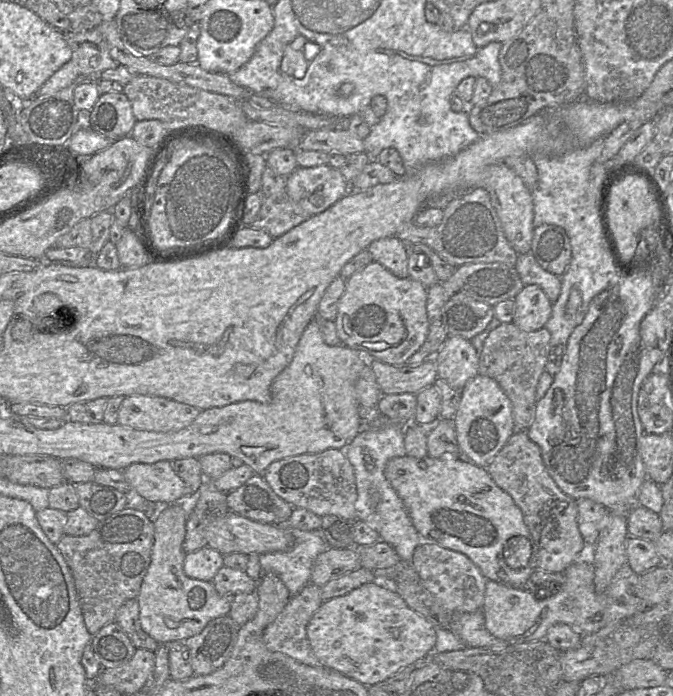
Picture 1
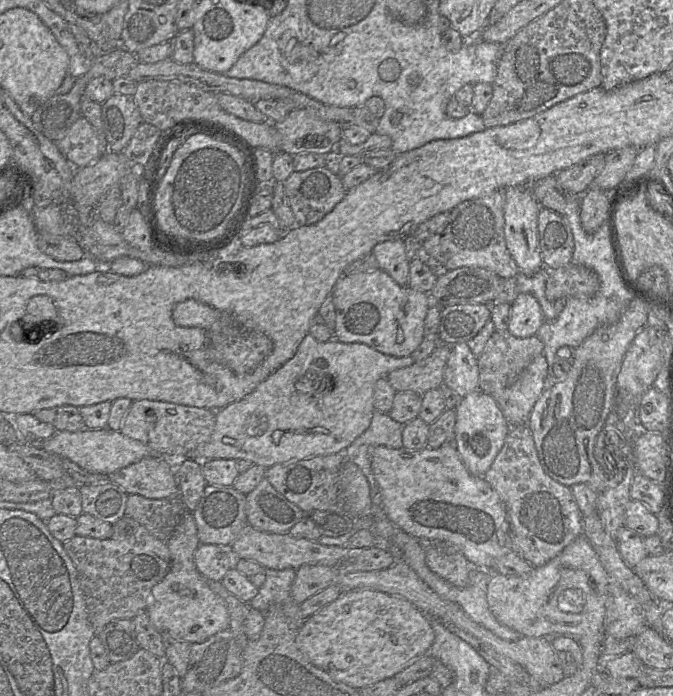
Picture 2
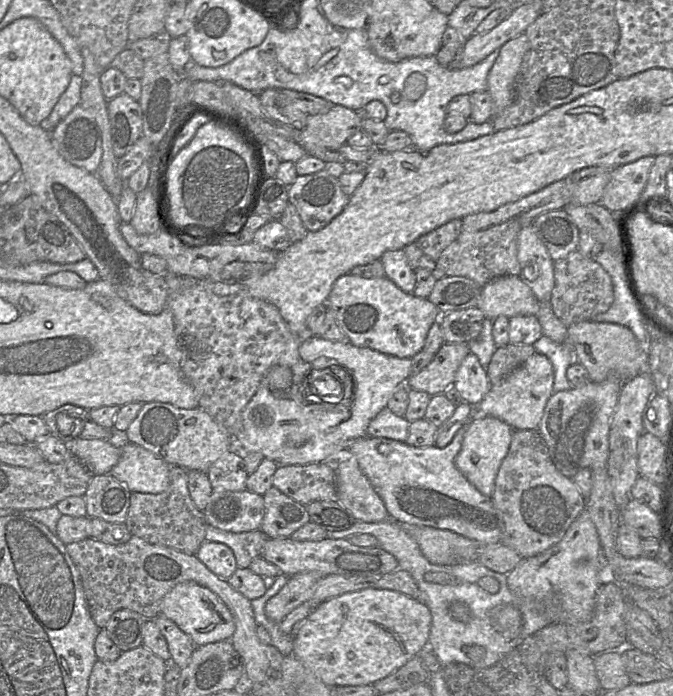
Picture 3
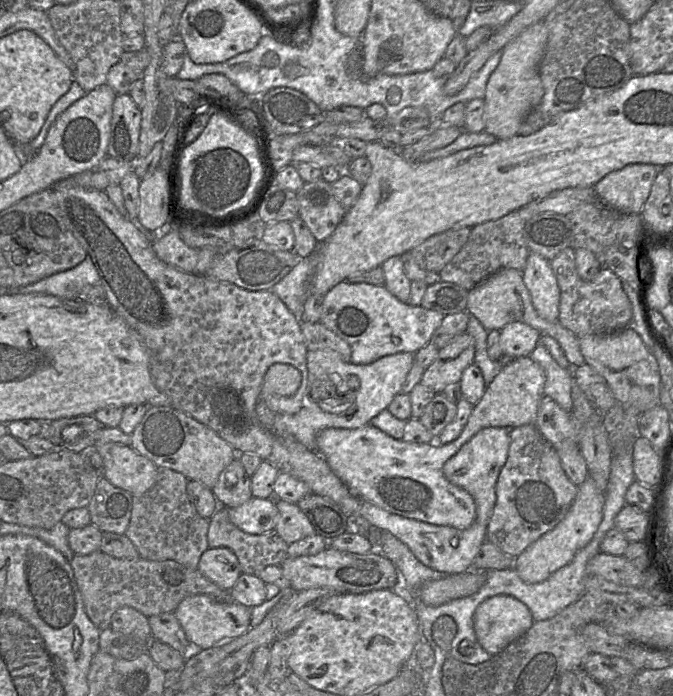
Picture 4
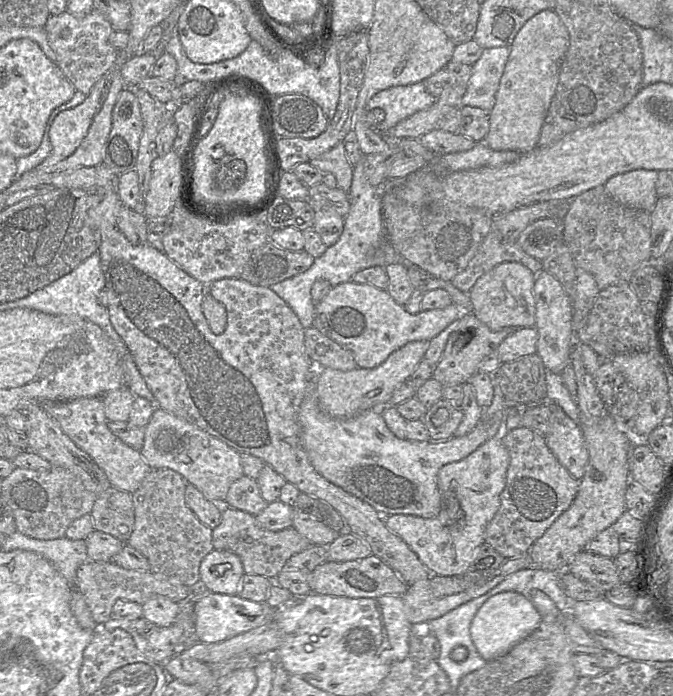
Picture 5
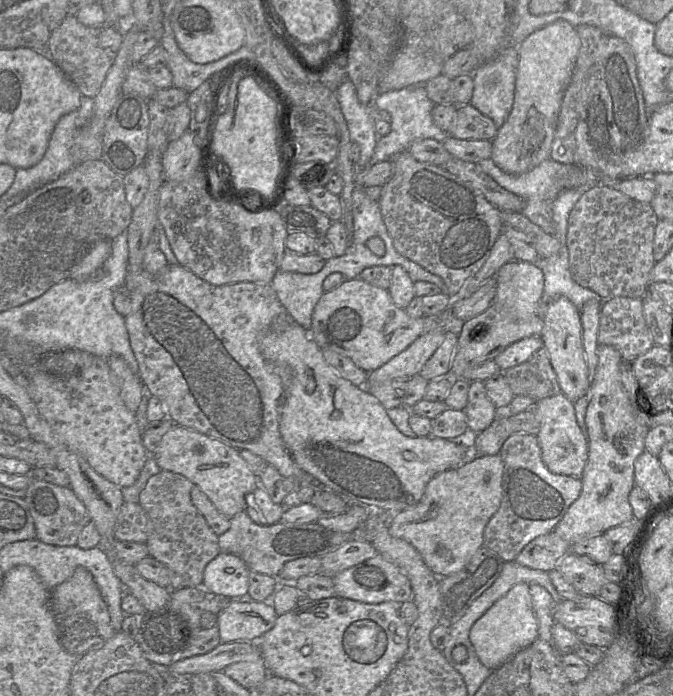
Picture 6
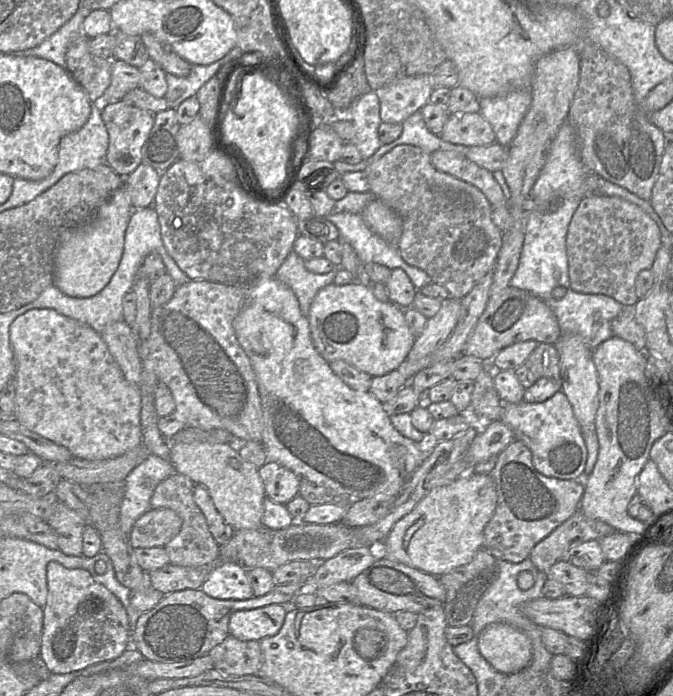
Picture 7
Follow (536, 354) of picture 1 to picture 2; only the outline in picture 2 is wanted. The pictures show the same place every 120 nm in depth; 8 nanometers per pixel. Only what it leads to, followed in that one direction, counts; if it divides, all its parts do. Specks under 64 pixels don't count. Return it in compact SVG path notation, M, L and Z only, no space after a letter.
M496 330L488 339L478 357L479 388L492 395L499 403L505 417L512 427L512 405L507 400L507 389L520 377L529 364L543 354L544 344L536 336L519 338L508 330Z

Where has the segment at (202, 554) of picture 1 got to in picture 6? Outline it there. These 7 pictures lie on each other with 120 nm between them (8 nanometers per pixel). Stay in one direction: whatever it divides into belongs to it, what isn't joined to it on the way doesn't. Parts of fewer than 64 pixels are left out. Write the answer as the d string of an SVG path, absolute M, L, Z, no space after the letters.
M221 551L206 565L202 585L213 593L242 599L248 597L249 572L239 556Z

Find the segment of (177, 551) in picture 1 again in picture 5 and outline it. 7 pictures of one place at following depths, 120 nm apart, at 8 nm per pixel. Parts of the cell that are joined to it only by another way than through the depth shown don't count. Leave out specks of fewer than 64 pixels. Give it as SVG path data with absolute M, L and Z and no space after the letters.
M203 593L195 602L194 613L196 634L202 643L222 642L268 622L266 602L254 602L237 594Z

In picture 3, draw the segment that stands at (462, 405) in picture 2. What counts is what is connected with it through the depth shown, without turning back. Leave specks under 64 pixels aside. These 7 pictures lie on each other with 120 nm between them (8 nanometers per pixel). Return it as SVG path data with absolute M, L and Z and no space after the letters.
M473 416L466 425L461 449L455 458L455 465L461 473L485 496L494 492L497 472L506 456L512 439L513 428L493 416Z

